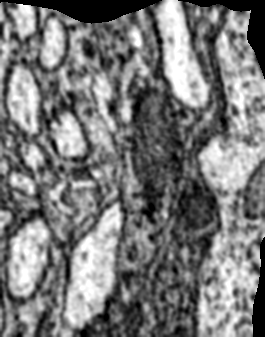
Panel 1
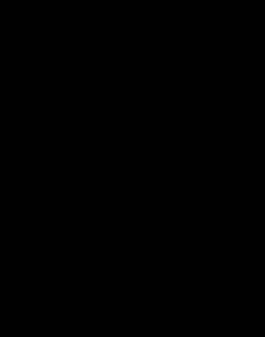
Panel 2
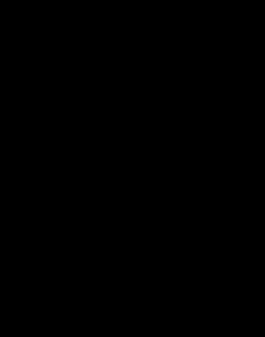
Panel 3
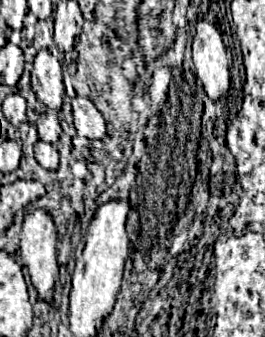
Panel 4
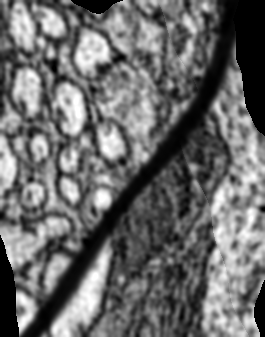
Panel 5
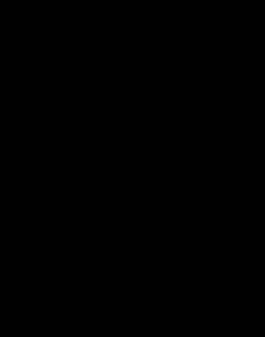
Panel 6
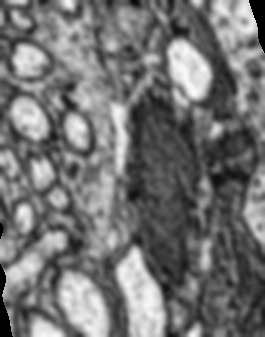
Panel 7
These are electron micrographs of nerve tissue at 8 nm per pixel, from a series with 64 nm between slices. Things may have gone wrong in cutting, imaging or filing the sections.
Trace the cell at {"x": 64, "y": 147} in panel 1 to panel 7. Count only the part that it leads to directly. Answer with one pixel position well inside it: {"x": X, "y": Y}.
{"x": 77, "y": 131}

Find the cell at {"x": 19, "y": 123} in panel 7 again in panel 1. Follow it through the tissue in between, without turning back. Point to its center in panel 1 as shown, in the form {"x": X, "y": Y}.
{"x": 24, "y": 98}

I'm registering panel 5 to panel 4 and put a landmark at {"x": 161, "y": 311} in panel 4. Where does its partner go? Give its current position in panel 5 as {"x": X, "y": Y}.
{"x": 152, "y": 313}

